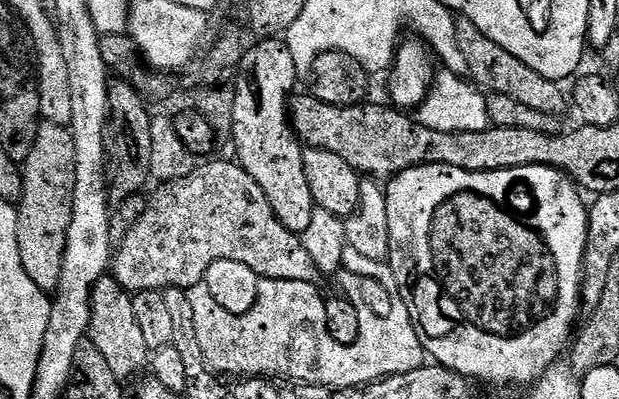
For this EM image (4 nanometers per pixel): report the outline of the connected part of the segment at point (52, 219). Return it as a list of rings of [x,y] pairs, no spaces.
[[[40,123],[29,158],[22,161],[21,167],[23,196],[17,201],[17,242],[21,250],[21,262],[39,289],[51,294],[61,282],[69,222],[73,214],[75,143],[70,127],[65,124]]]

